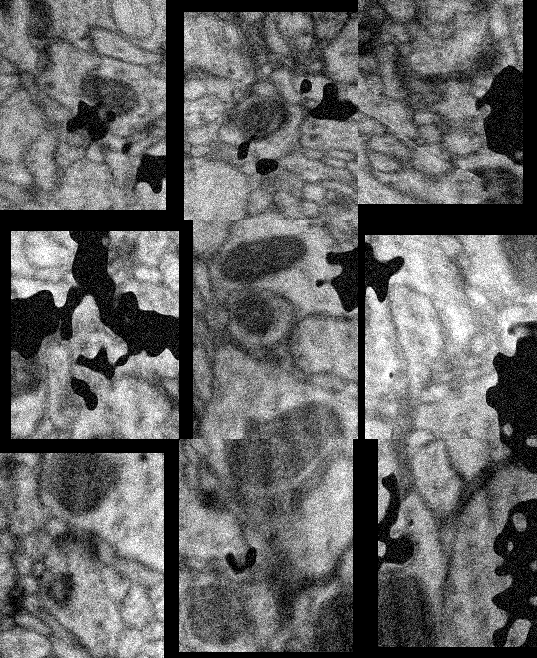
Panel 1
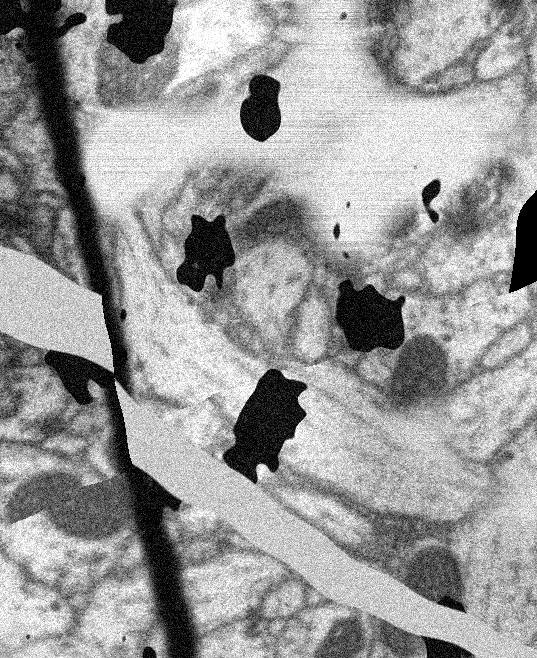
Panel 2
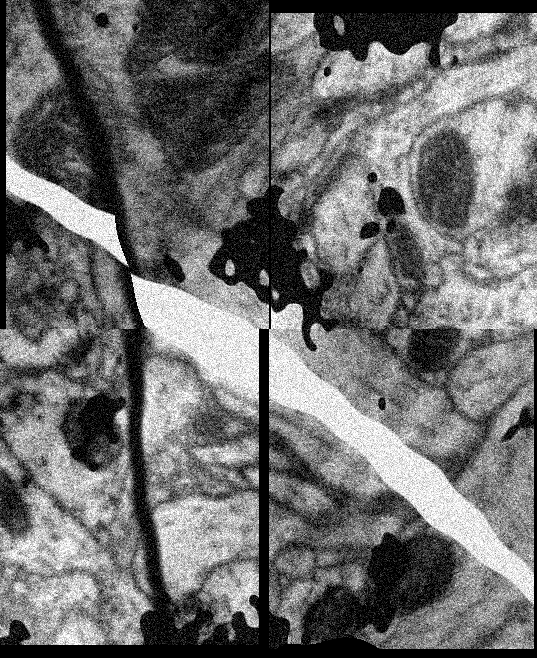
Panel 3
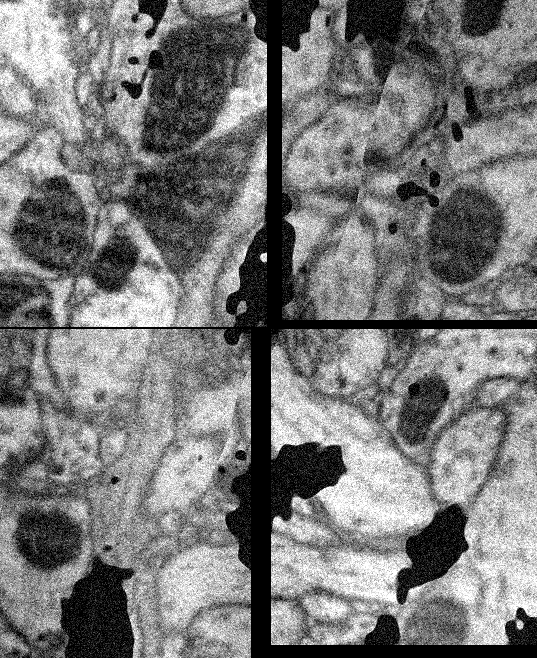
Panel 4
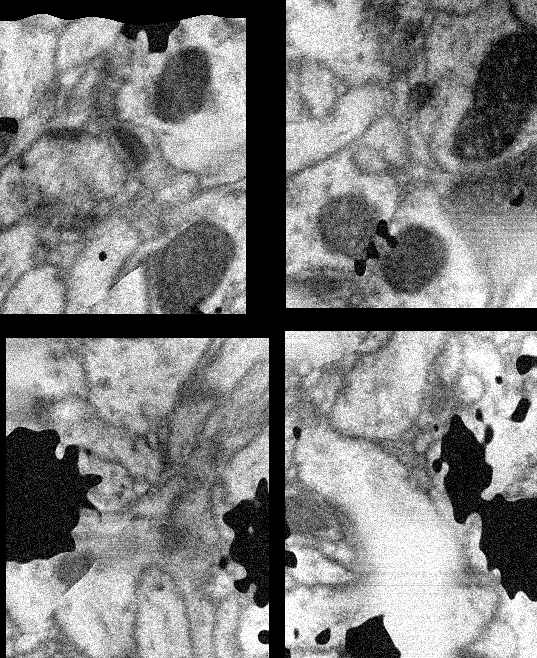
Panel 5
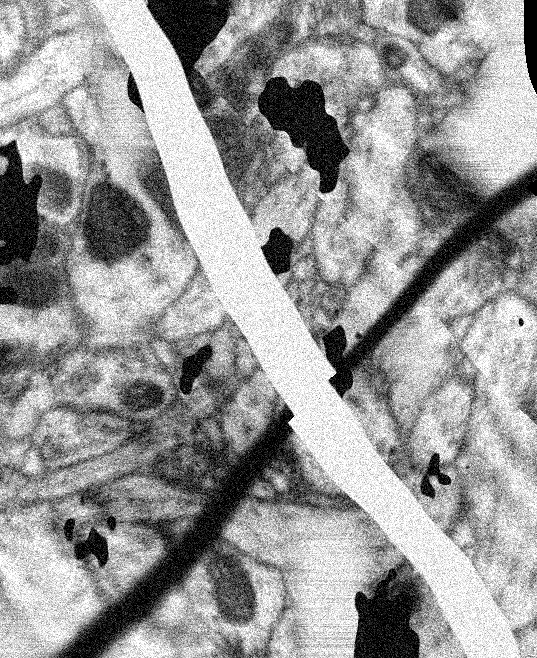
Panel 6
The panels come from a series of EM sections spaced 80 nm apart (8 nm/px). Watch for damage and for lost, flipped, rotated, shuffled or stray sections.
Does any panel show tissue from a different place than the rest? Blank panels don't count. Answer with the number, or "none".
1

